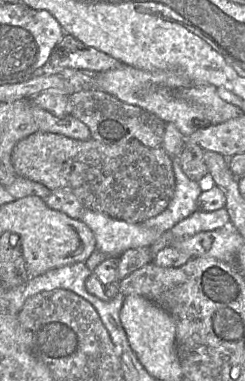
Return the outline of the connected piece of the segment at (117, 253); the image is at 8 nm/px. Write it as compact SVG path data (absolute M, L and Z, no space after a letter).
M90 209L84 210L80 220L91 229L96 249L107 258L119 258L128 249L151 248L166 232L145 227L141 223L127 223Z

